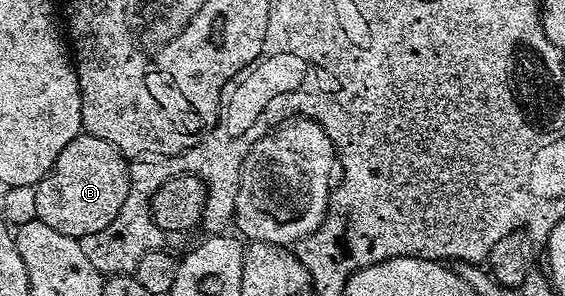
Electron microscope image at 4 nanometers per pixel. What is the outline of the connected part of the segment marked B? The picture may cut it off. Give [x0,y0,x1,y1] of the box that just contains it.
[35,132,129,237]

